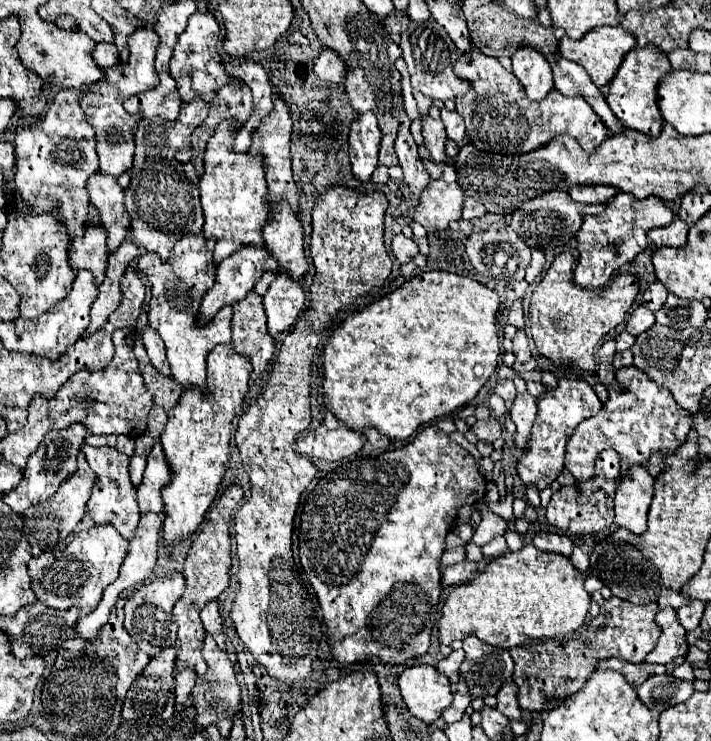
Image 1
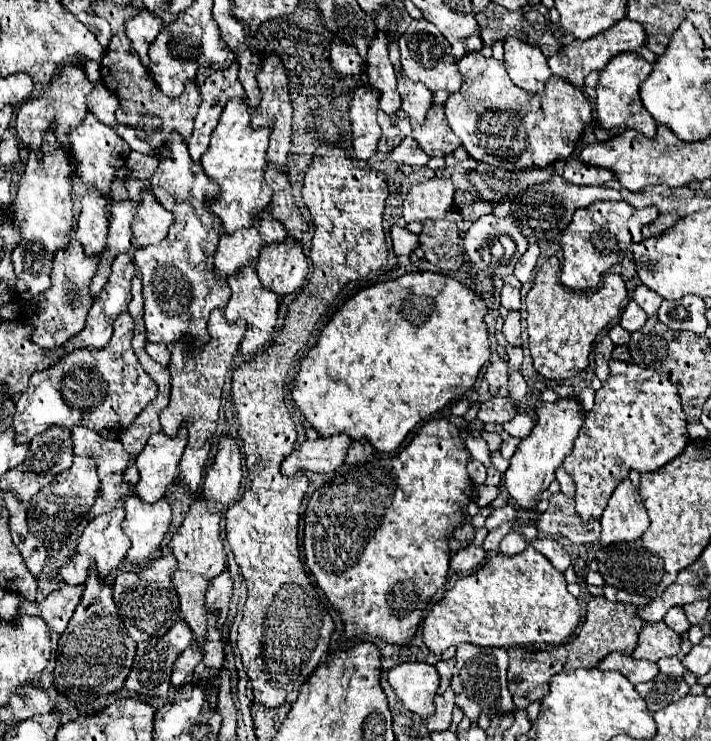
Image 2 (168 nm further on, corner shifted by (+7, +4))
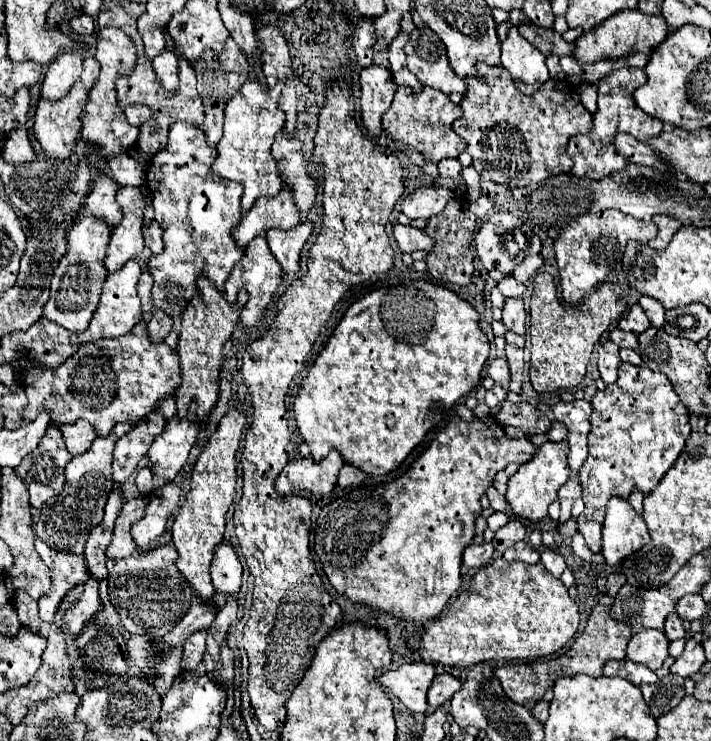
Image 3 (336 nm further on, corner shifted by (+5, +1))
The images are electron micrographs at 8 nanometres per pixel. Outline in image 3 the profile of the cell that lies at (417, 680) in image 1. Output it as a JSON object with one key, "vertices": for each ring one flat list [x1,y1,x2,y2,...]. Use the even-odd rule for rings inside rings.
{"vertices":[[414,662,404,664,398,670,384,672,380,676,380,684,392,692,410,712,426,712,428,700,426,694,432,686,436,672,432,664]]}

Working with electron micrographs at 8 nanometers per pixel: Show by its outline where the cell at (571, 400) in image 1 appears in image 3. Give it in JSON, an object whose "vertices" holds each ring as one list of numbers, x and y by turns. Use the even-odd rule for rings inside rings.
{"vertices":[[568,440,562,442,544,442,542,446,536,448,534,458,530,458,530,462,522,464,518,468,518,472,514,476,510,476,508,480,508,492,506,492,506,500,512,506,514,514,524,518,524,520,532,520,538,522,548,514,548,506,556,500,556,492,562,484,566,484,570,474,568,468]]}

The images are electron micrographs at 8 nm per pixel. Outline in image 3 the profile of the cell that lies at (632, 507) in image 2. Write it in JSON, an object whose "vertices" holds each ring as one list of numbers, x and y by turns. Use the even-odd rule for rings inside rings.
{"vertices":[[610,498,602,528,602,554,610,566,618,566,622,558,650,542,644,518,624,498]]}

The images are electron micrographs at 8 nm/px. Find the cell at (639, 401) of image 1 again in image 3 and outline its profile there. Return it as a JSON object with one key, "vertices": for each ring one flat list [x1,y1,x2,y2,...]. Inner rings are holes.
{"vertices":[[626,362,618,368,618,380,594,394,592,406,592,428,588,434,590,454,580,468,582,500,586,510,580,514,578,530,588,548,596,554,602,550,600,532,608,500,612,496,628,498,634,488,644,494,654,490,684,450,686,440,690,438,690,424,688,410,678,400,672,382,668,382,664,374]]}

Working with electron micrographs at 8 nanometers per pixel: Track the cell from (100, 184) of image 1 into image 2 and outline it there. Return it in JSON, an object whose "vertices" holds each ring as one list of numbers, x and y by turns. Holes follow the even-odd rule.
{"vertices":[[90,113,80,123,80,127,74,127,74,131,70,131,70,145,72,145,72,157,76,163,78,177,108,197,110,185,114,181,114,171,124,165,128,153,132,151,130,145,126,141,122,141,122,137,112,127,106,127]]}

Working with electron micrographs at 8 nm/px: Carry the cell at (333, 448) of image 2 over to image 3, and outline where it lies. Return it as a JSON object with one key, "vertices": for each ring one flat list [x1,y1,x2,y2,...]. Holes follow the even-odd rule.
{"vertices":[[332,450,326,458,318,462,314,462,310,456,290,460,276,478,276,490,280,494,330,494,336,486,342,464,344,458,338,450]]}

